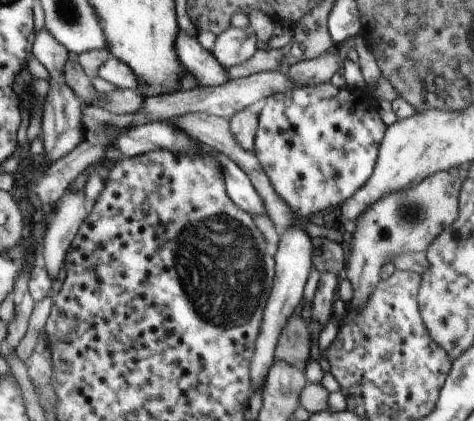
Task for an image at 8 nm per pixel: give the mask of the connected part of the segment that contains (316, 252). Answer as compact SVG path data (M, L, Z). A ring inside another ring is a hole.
M313 238L313 267L320 273L331 272L341 278L346 267L346 261L343 260L344 248L343 245L325 238Z

